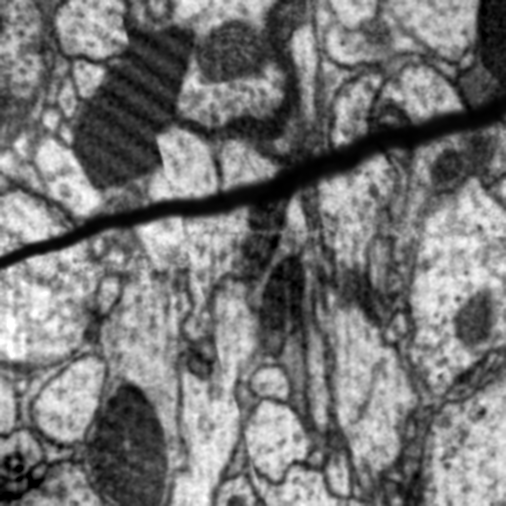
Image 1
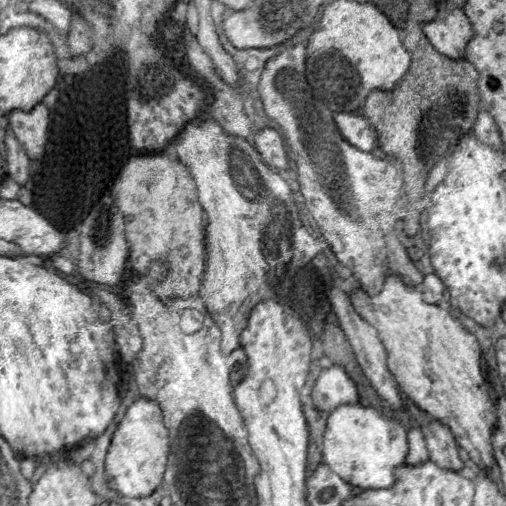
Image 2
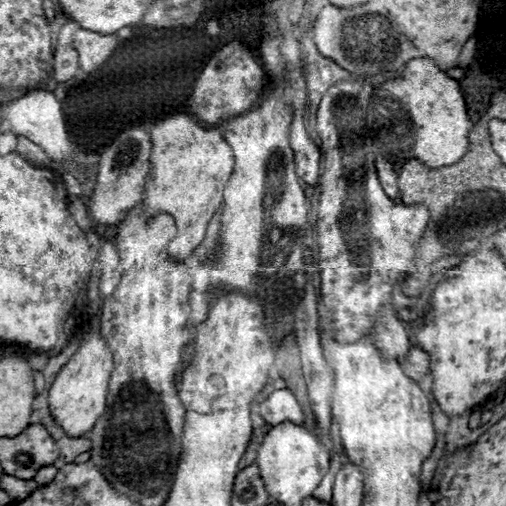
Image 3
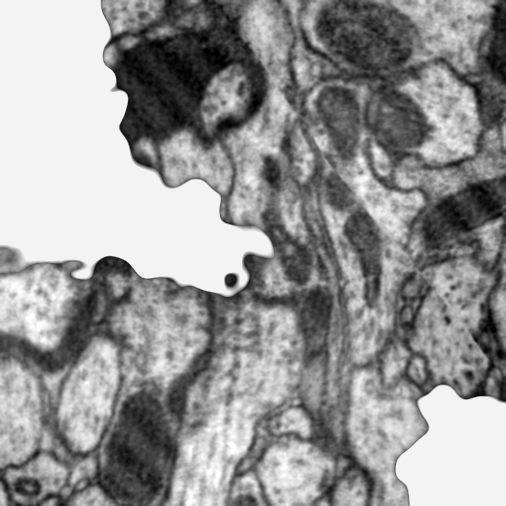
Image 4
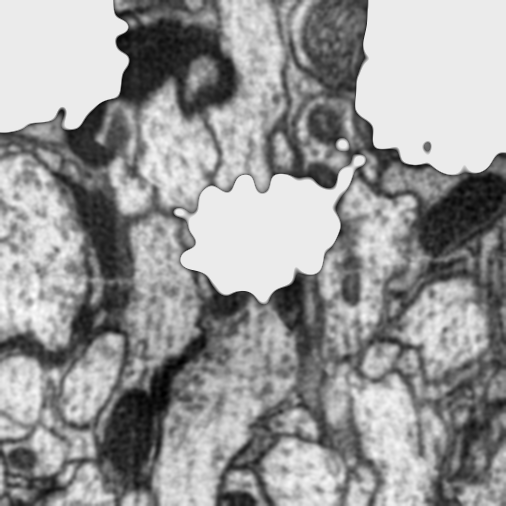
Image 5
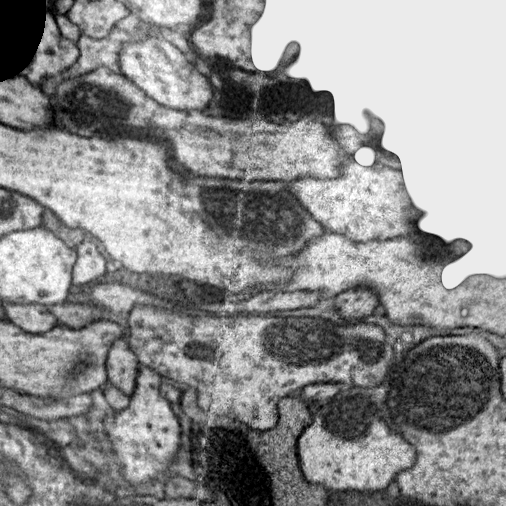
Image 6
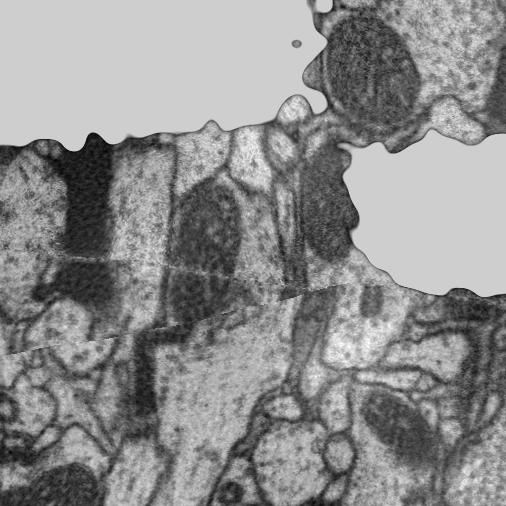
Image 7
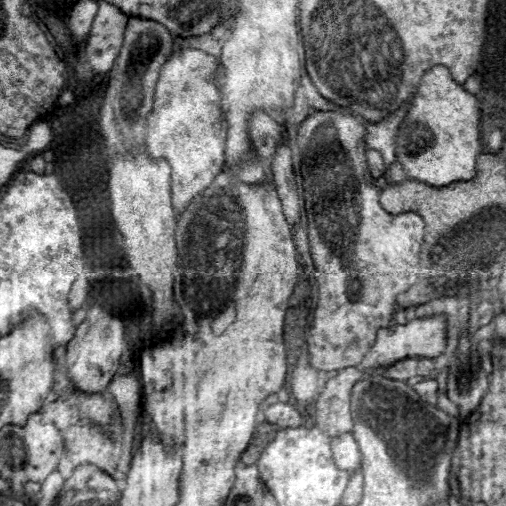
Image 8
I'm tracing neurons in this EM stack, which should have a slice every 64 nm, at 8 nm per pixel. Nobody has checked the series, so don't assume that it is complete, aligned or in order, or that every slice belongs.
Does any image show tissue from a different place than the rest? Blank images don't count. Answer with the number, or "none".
none

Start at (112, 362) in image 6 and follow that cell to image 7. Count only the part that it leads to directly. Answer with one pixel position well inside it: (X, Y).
(403, 379)

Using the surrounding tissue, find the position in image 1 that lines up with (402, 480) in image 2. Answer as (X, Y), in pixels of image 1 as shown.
(293, 481)

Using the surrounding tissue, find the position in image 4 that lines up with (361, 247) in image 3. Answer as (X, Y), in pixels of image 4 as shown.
(372, 253)

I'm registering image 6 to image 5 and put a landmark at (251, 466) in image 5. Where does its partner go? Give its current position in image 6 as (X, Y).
(43, 222)

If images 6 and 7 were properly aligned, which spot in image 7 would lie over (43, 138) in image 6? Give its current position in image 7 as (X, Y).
(163, 461)

